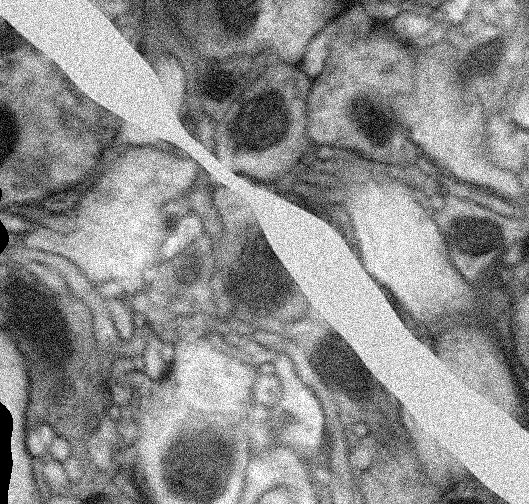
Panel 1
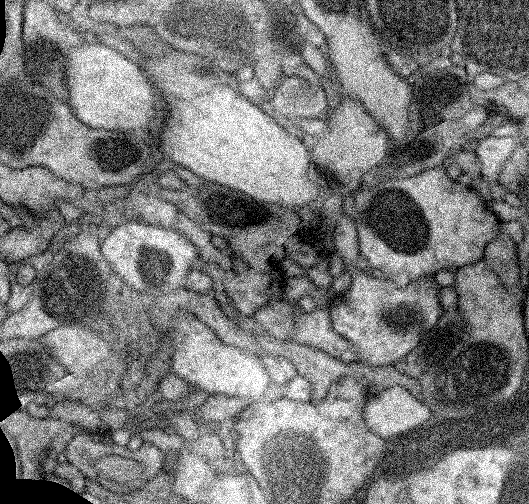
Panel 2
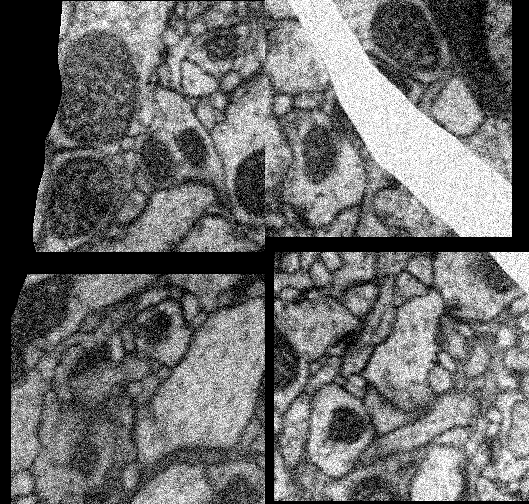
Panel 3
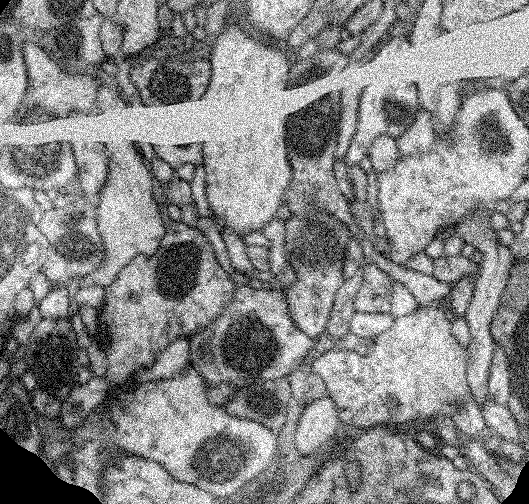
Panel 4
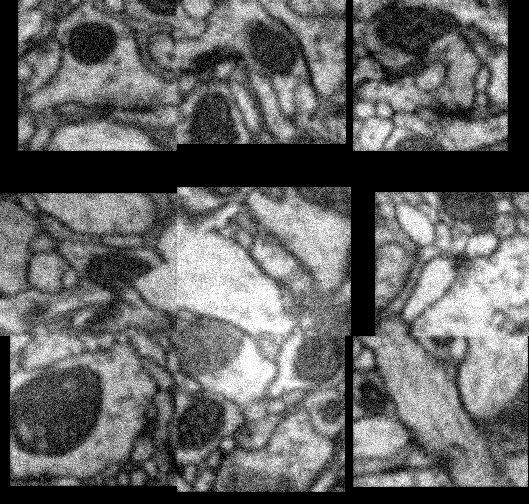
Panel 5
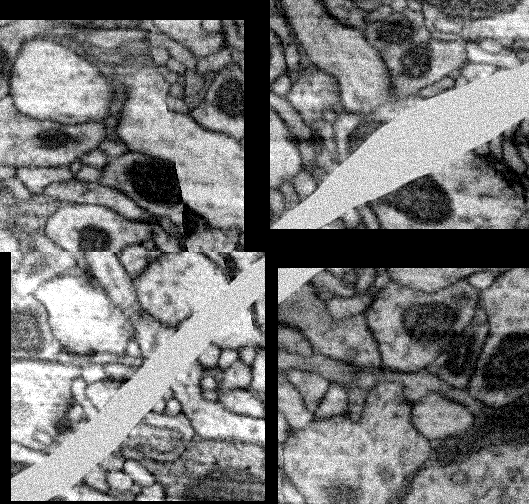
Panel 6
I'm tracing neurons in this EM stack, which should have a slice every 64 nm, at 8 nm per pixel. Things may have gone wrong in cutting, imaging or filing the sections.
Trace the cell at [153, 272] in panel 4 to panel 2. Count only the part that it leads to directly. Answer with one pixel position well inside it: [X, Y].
[411, 228]

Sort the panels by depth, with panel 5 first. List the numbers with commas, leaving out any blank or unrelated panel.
5, 1, 4, 6, 3, 2

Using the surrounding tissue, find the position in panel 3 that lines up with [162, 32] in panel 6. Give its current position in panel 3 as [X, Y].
[77, 410]

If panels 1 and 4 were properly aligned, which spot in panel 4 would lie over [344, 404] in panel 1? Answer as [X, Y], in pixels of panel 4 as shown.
[341, 65]

